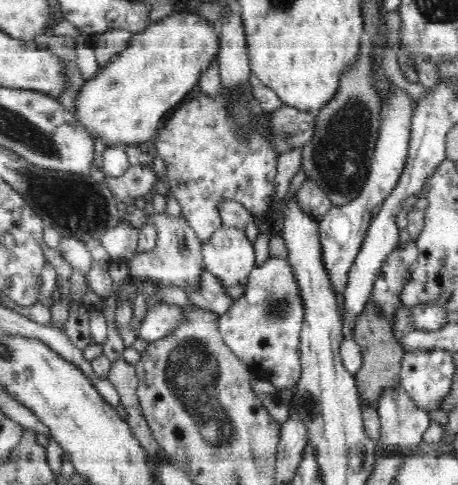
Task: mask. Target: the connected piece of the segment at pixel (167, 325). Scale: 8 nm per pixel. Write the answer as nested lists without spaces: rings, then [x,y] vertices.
[[[160,303],[148,308],[142,320],[137,338],[148,343],[164,338],[183,319],[183,309],[175,304]]]

